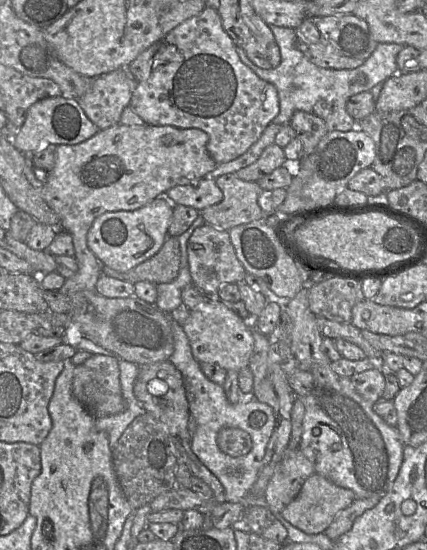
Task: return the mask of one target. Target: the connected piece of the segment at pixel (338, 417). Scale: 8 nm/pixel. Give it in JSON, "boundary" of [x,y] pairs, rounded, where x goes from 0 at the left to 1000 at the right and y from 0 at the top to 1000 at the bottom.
{"boundary":[[[717,515],[705,527],[693,535],[693,538],[677,545],[674,549],[660,549],[665,556],[665,569],[670,569],[681,584],[684,584],[684,642],[693,658],[698,660],[698,667],[707,673],[726,675],[735,685],[735,704],[731,711],[717,720],[700,722],[712,735],[714,740],[714,755],[710,762],[710,785],[705,793],[705,802],[700,807],[703,820],[712,825],[712,829],[733,844],[735,860],[742,860],[785,882],[813,887],[822,891],[834,905],[855,907],[855,905],[895,905],[906,898],[906,895],[918,887],[920,878],[934,860],[937,849],[944,840],[944,818],[946,809],[937,793],[934,784],[927,776],[918,776],[909,773],[885,753],[874,745],[874,736],[857,725],[852,725],[843,716],[836,715],[831,705],[827,704],[820,687],[803,685],[785,678],[775,669],[778,656],[766,649],[752,636],[752,625],[756,620],[756,611],[745,600],[740,589],[740,573],[728,565],[721,547],[721,531],[726,520],[733,518],[728,515]]]}

